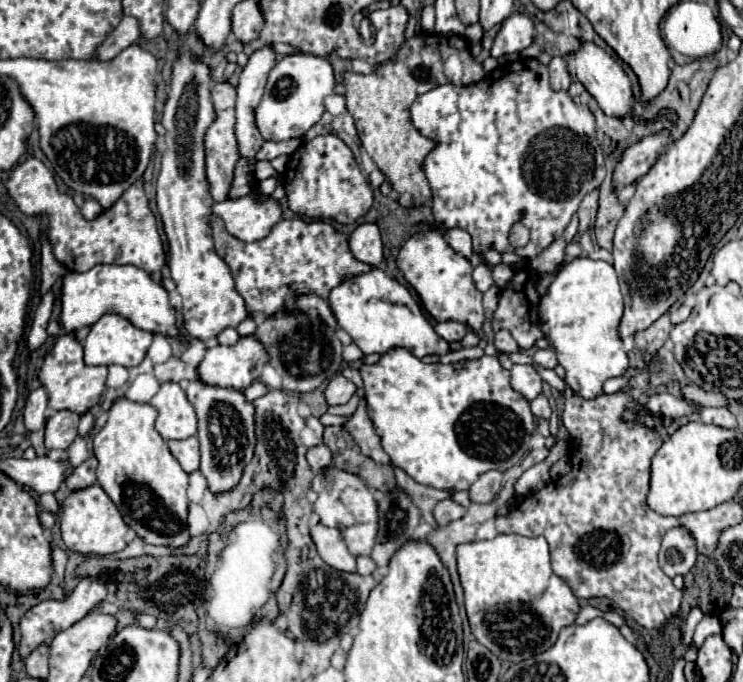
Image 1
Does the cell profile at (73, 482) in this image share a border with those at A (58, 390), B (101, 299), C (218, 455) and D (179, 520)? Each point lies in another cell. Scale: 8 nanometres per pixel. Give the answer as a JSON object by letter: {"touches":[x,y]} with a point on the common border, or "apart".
{"A":"apart","B":"apart","C":"apart","D":{"touches":[96,467]}}

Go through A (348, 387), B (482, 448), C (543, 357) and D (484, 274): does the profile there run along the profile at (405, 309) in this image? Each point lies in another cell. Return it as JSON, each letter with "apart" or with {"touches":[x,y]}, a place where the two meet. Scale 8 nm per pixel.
{"A":"apart","B":{"touches":[405,348]},"C":"apart","D":"apart"}

